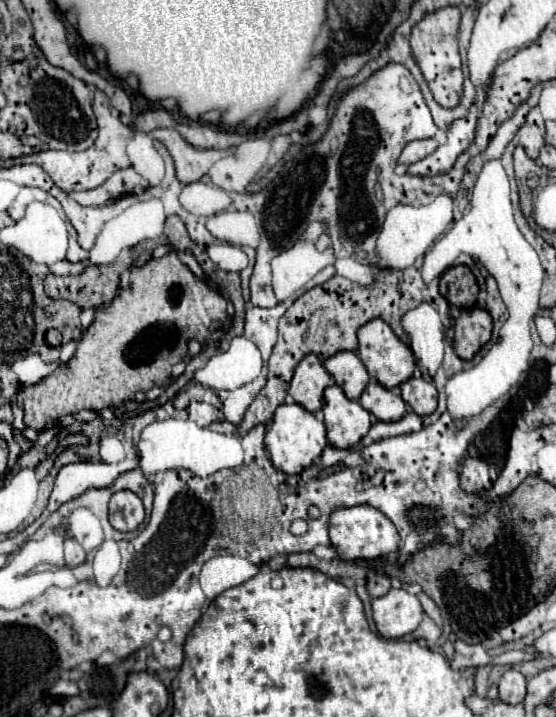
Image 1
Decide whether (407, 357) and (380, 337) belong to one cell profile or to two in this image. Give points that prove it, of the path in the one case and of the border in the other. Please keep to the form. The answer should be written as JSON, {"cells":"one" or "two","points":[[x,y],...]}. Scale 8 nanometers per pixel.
{"cells":"one","points":[[396,347],[384,345]]}

